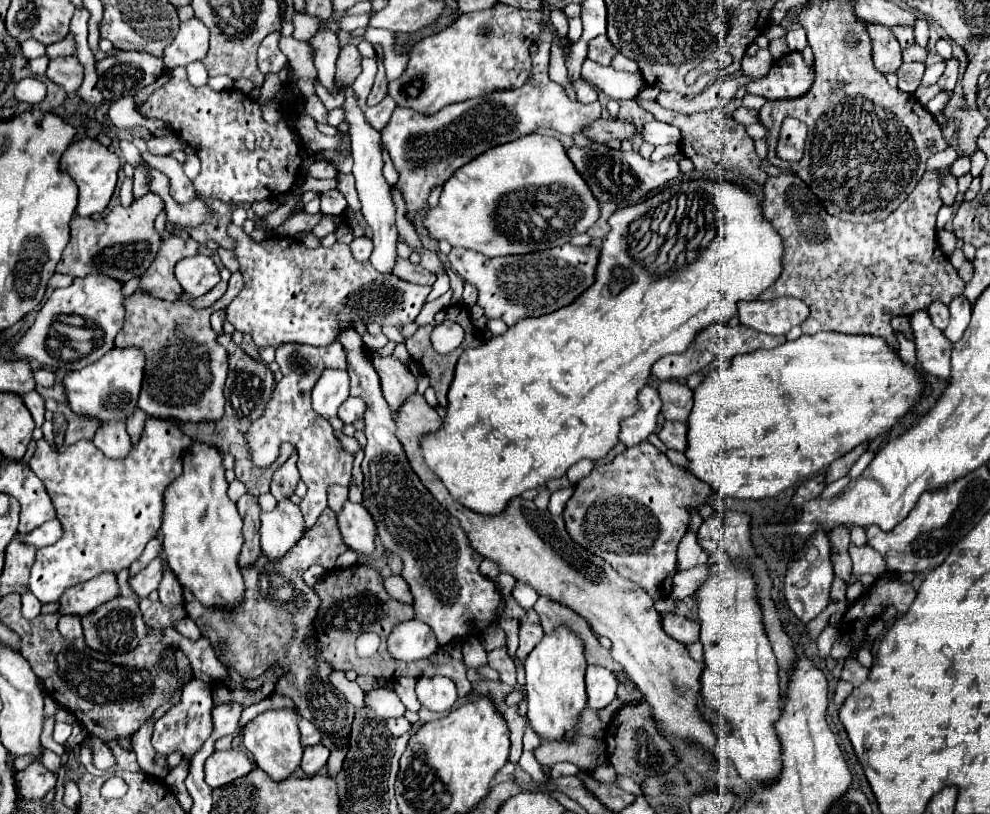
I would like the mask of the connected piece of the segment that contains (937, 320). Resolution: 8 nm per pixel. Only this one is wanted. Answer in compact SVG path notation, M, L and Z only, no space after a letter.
M934 301L932 307L928 309L928 313L932 311L932 323L938 327L938 329L944 329L950 321L950 311L946 305L942 305L942 301Z

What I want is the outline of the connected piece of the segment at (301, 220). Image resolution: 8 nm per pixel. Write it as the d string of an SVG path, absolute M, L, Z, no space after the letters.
M296 213L292 215L292 219L288 219L284 225L280 225L280 229L276 229L278 235L296 235L296 233L302 233L302 231L312 231L320 219L324 217L324 213L316 213L316 215L310 215L310 213Z

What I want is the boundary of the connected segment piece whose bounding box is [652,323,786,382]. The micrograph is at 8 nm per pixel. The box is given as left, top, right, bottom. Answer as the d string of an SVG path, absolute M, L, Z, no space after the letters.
M714 323L706 329L702 329L698 333L698 337L694 339L694 343L690 345L690 349L686 353L680 355L666 355L659 359L652 367L652 374L657 377L659 382L670 381L670 379L682 379L682 377L690 377L696 371L702 371L706 365L710 365L710 361L730 361L734 355L738 353L750 353L754 349L774 349L778 345L782 345L786 341L784 335L766 335L766 333L758 333L750 327L738 325L738 327L730 327L730 325L720 325Z

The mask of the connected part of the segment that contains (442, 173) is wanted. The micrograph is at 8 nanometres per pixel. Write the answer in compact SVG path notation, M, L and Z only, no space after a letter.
M534 43L530 47L530 55L533 67L530 81L520 89L494 91L484 97L452 103L430 117L424 113L414 113L414 109L406 107L394 109L388 125L380 133L382 143L398 171L398 183L394 187L404 197L406 219L410 223L414 223L414 215L426 207L428 195L436 185L444 185L454 175L454 171L484 151L530 135L540 127L574 135L600 117L602 107L598 101L590 105L570 101L564 89L548 77L550 43Z

